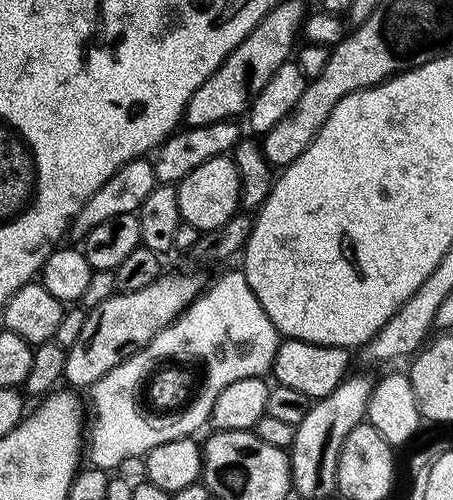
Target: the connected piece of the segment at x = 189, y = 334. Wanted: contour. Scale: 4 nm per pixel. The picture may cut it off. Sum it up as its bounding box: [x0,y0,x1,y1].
[88,272,280,471]

